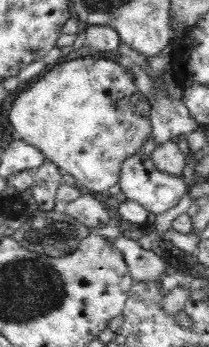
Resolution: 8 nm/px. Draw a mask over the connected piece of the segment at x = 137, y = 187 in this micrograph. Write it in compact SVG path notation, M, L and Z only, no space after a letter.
M135 152L133 156L129 156L123 166L121 166L121 176L119 176L120 189L127 199L138 202L145 210L155 215L163 214L171 208L177 206L177 202L183 198L183 194L187 192L187 185L182 176L171 176L161 172L155 164L152 163L151 155L143 155Z

